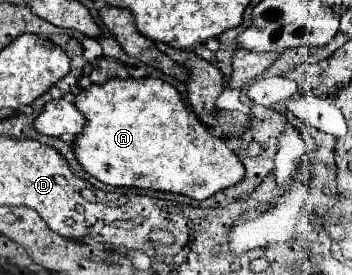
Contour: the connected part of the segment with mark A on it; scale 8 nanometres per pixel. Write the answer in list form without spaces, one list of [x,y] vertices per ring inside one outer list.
[[[152,77],[110,79],[104,85],[92,85],[90,89],[82,91],[74,105],[88,119],[84,133],[80,133],[74,141],[76,159],[92,177],[106,185],[156,189],[182,193],[190,199],[208,199],[214,193],[224,191],[244,179],[244,165],[240,163],[238,155],[228,149],[226,139],[216,137],[210,127],[194,115],[172,83]]]

